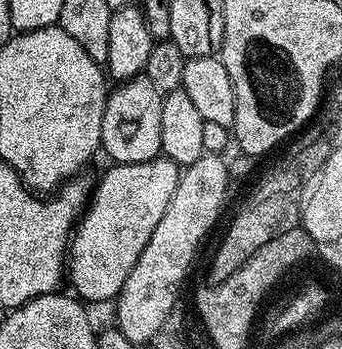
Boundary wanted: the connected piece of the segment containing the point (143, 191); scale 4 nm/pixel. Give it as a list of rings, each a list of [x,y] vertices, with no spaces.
[[[162,156],[141,164],[111,164],[96,184],[85,209],[74,227],[65,263],[69,286],[84,303],[118,299],[129,272],[137,264],[145,244],[157,229],[177,184],[181,168]]]

